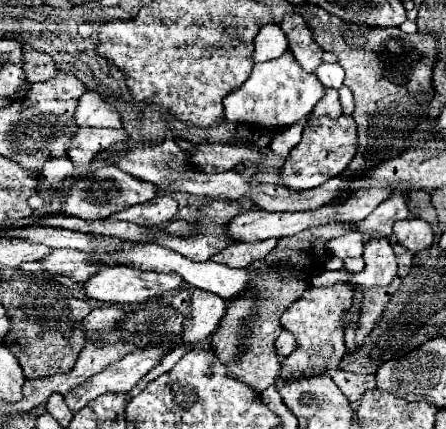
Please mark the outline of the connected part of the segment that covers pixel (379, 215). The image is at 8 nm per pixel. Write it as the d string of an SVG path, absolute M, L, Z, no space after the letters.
M392 193L386 201L382 201L372 211L372 215L368 215L366 219L362 219L358 223L346 223L344 227L348 231L358 231L358 233L364 233L368 237L372 237L372 235L390 237L392 225L410 215L410 209L406 203L408 203L408 197L404 197L404 193Z

